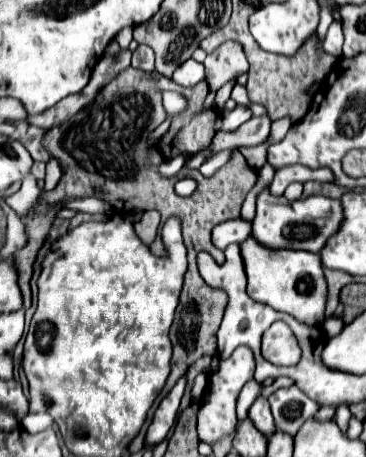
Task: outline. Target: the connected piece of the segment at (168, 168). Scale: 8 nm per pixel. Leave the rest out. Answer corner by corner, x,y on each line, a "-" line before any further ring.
179,154
179,156
171,158
171,160
165,160
165,162
159,166
159,174
165,176
165,178
171,178
171,176
175,176
175,174
183,168
183,164
185,164
185,156

